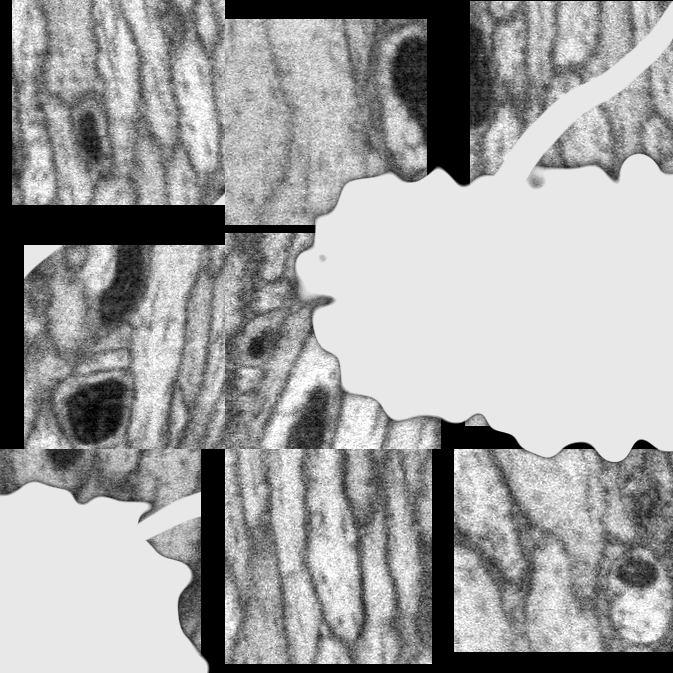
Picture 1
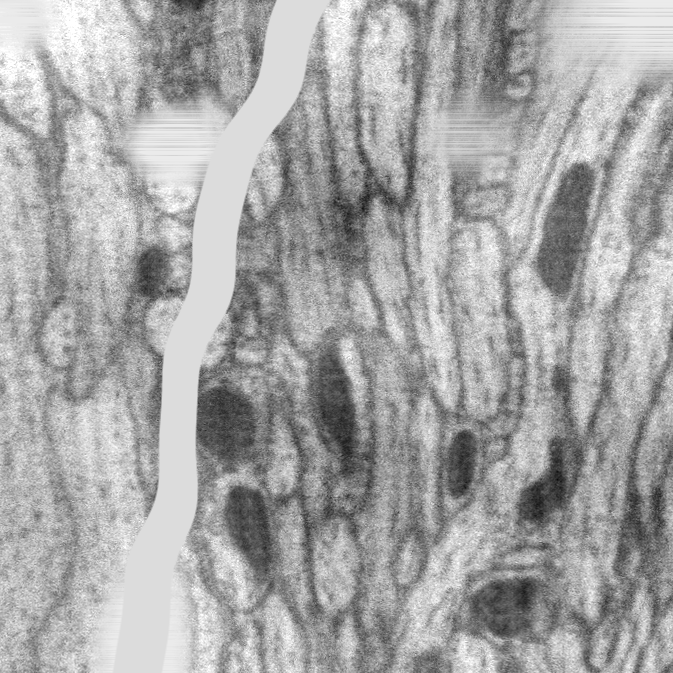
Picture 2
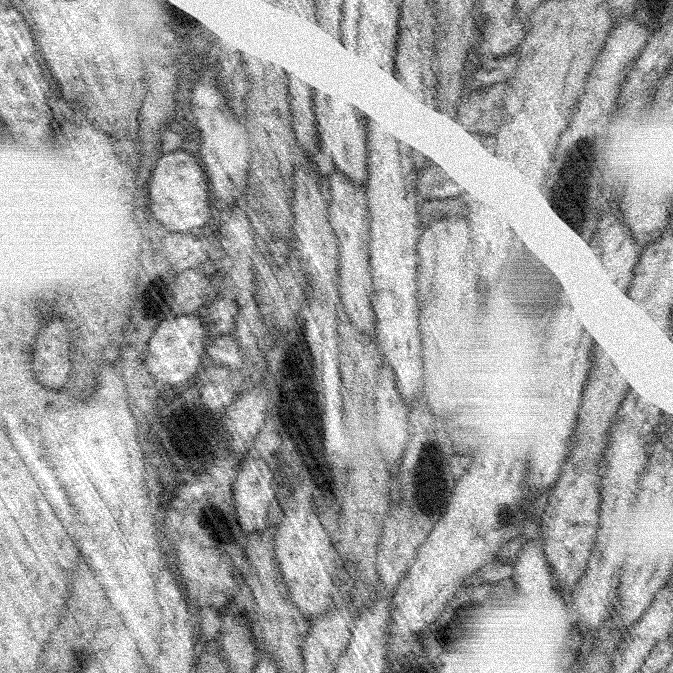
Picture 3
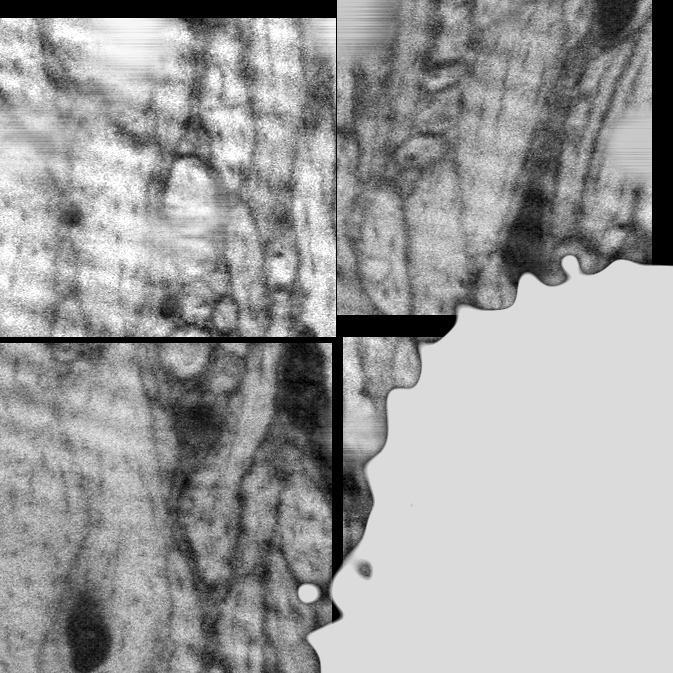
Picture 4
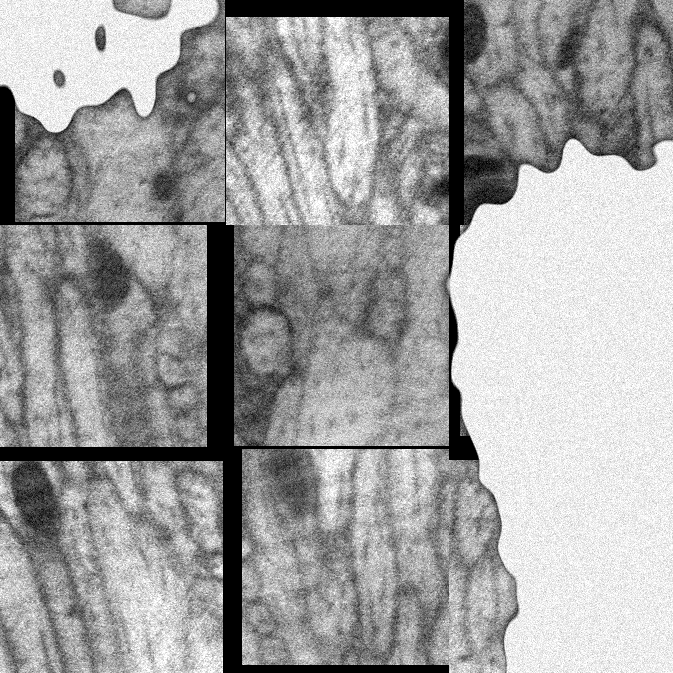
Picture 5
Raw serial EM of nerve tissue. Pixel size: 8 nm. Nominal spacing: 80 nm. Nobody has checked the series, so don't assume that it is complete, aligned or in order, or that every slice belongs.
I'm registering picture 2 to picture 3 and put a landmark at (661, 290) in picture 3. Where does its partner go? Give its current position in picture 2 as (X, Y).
(654, 310)

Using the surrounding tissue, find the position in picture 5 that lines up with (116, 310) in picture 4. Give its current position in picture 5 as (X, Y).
(340, 289)

